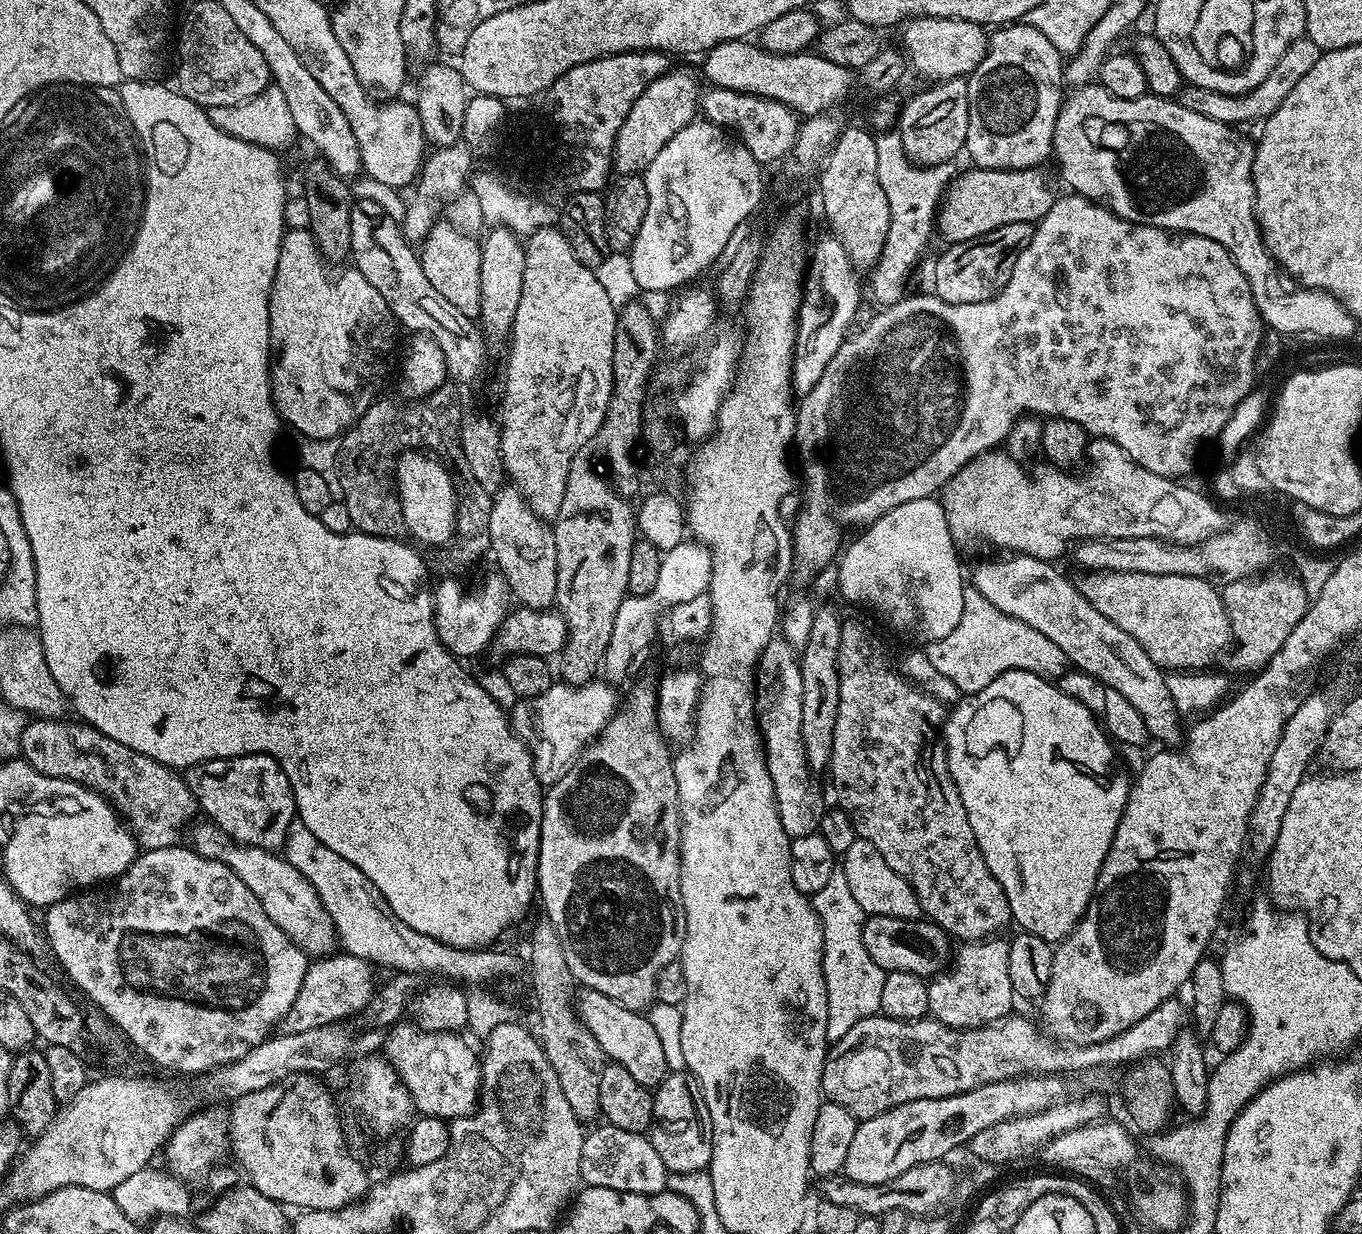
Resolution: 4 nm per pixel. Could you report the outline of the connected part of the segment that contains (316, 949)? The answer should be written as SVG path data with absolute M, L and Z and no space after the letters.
M197 823L191 829L193 832L190 847L193 852L222 862L230 870L234 870L234 874L238 874L238 878L246 882L250 894L258 898L270 922L280 927L292 943L297 948L303 948L309 957L324 958L337 951L338 937L332 917L322 906L314 886L310 886L310 882L306 882L306 878L302 878L302 874L298 874L298 870L294 870L294 866L290 866L290 862L283 855L266 848L249 848L246 844L237 844L215 824L203 823Z

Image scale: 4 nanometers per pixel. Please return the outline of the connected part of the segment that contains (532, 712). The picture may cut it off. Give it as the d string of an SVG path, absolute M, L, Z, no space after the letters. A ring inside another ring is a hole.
M598 678L577 685L554 682L546 692L514 702L514 708L510 710L510 723L527 746L535 776L543 787L551 787L579 756L580 750L587 747L608 725L608 719L618 707L615 690L611 683Z

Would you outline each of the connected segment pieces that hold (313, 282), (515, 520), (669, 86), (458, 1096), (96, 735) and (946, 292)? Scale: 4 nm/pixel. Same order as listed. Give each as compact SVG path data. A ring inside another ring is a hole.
M308 228L285 231L284 241L278 245L278 266L268 298L268 339L271 351L274 353L274 359L270 364L272 401L276 403L276 411L280 413L281 421L287 427L289 424L296 431L301 432L301 437L310 440L335 441L336 435L346 431L347 428L349 431L360 419L360 415L376 400L376 397L372 395L372 380L368 380L368 348L364 348L364 344L376 344L376 348L388 348L388 336L398 336L398 321L392 315L386 298L382 298L382 294L378 294L378 290L374 290L374 286L370 286L370 282L366 282L366 278L356 267L348 266L348 269L341 276L336 277L332 277L328 273L327 267L329 265L324 256L321 255L319 246Z
M514 486L502 487L494 495L488 533L491 553L515 601L527 608L551 609L557 594L557 551L552 527L530 510L524 496Z
M675 68L654 78L654 82L650 82L650 86L646 86L646 90L642 90L642 94L638 94L638 102L634 102L634 106L630 106L630 114L626 114L626 122L622 122L622 130L618 130L616 149L612 155L615 171L619 175L631 176L643 173L644 169L650 166L650 162L654 162L658 150L662 150L662 146L666 146L666 142L670 142L670 138L674 138L674 134L678 134L678 130L682 130L697 119L702 95L701 81L698 76L698 81L696 81L694 73L687 72L684 68Z
M397 1022L387 1029L383 1059L391 1064L412 1096L415 1111L421 1117L436 1117L451 1122L469 1115L482 1096L481 1057L454 1032L426 1032L415 1022Z
M68 718L29 719L22 730L20 756L42 774L63 776L65 780L84 785L91 792L99 792L120 813L141 849L173 847L179 841L176 839L180 836L180 827L188 823L191 825L197 819L195 816L198 816L198 805L188 788L187 779L177 769L168 768L162 762L154 762L154 758L146 758L146 754L138 754L138 750L130 750L130 746L122 746L122 742L114 742L114 738L106 738L106 734L91 724L75 723L71 724Z
M1010 222L983 232L974 240L948 244L932 272L934 295L950 303L982 303L994 298L1012 277L1014 262L1018 262L1018 254L1030 242L1032 229L1033 225L1026 222Z

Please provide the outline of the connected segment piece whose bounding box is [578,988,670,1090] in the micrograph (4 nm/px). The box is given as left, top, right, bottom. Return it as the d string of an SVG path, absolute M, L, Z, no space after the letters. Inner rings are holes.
M584 988L578 996L578 1015L590 1030L590 1034L594 1034L605 1057L613 1064L626 1066L626 1070L630 1070L630 1075L637 1082L642 1082L652 1090L669 1074L661 1039L644 1012L635 1012L606 998L606 994L598 994L592 988Z

